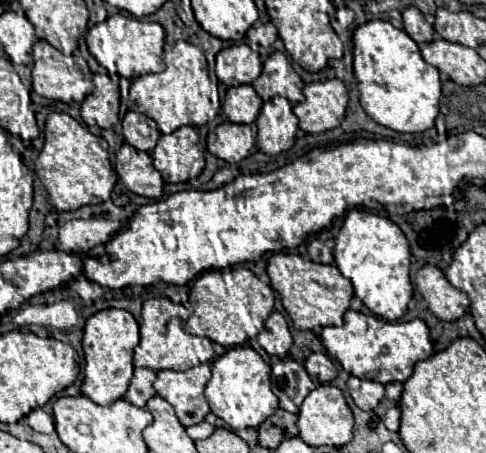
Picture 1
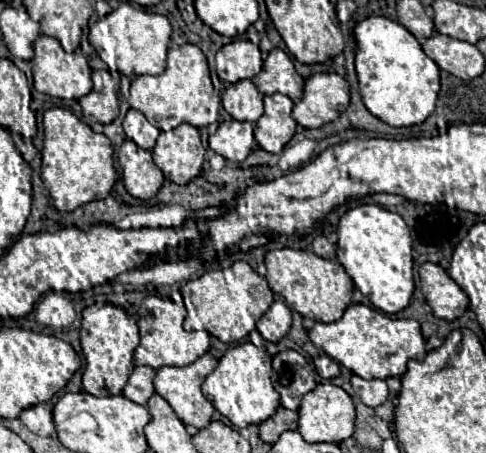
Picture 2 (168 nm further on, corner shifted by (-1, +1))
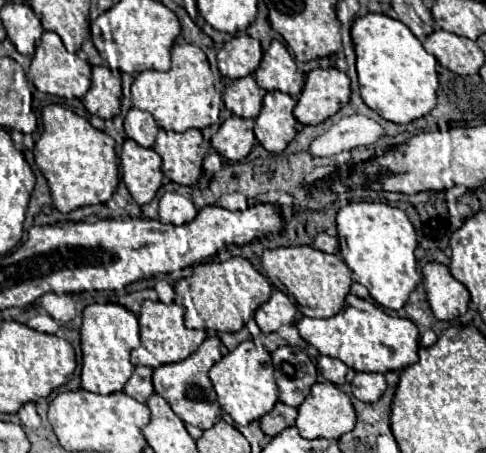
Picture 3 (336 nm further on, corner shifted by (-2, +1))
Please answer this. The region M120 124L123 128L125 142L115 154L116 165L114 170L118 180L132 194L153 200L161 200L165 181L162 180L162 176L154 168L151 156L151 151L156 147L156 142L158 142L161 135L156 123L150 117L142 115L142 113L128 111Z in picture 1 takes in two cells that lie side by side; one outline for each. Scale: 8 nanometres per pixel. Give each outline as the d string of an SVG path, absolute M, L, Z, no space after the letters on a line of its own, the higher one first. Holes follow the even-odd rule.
M128 111L120 124L126 143L139 151L151 154L161 134L150 117L137 113L137 111Z
M124 142L115 155L115 174L126 190L153 200L163 198L165 181L154 168L151 154Z

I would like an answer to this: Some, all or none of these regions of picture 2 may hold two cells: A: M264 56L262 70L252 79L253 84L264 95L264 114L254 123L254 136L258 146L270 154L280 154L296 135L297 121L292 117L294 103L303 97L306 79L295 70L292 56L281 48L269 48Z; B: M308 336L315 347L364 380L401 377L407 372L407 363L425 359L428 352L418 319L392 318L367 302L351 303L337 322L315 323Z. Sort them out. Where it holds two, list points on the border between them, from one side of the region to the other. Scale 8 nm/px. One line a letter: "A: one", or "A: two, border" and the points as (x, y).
A: two, border (264, 95), (275, 92), (284, 93), (293, 103)
B: one

